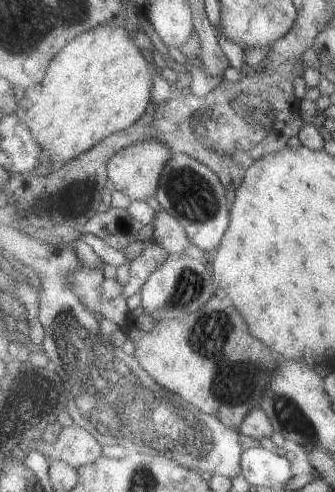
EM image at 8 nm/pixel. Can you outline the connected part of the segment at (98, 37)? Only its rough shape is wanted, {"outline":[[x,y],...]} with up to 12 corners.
{"outline":[[98,26],[17,114],[42,162],[80,158],[150,108],[136,32]]}

